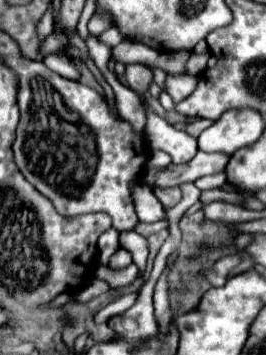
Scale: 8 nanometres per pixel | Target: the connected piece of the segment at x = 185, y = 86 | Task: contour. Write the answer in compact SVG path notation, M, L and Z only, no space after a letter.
M167 75L167 79L165 79L165 91L171 95L171 99L175 103L189 97L193 93L195 85L197 85L197 79L189 77L189 75Z

